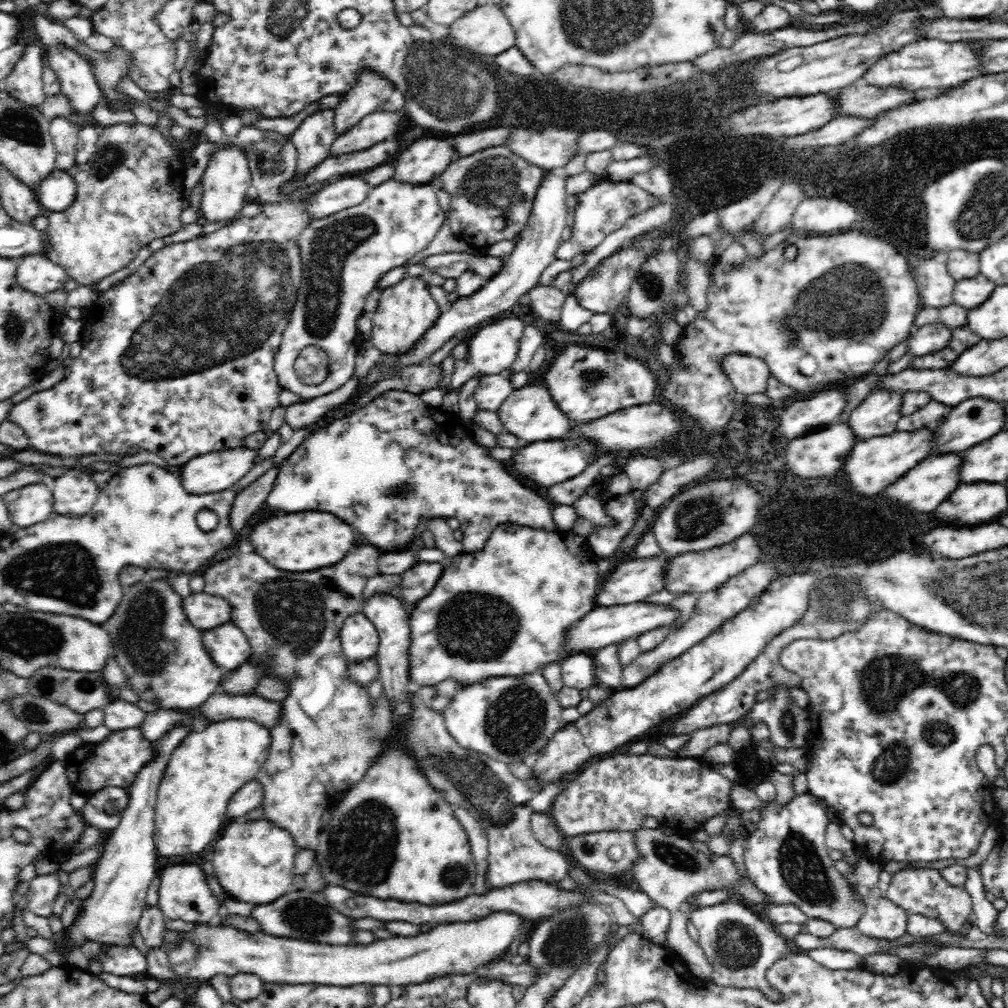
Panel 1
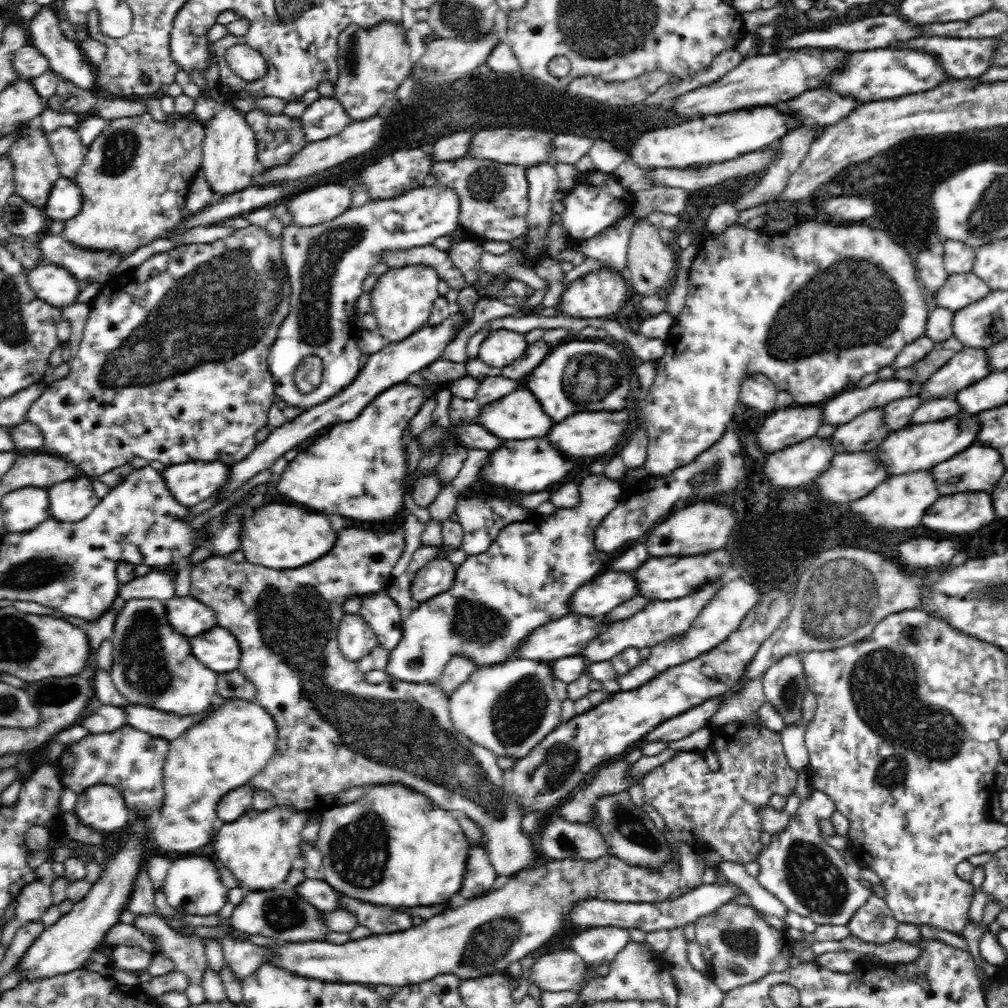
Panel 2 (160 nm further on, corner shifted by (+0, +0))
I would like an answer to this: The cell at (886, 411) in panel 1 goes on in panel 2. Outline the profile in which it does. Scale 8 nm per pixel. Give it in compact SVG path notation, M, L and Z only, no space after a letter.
M880 407L867 410L854 420L837 426L829 442L834 454L872 451L888 434L890 431L884 427Z

